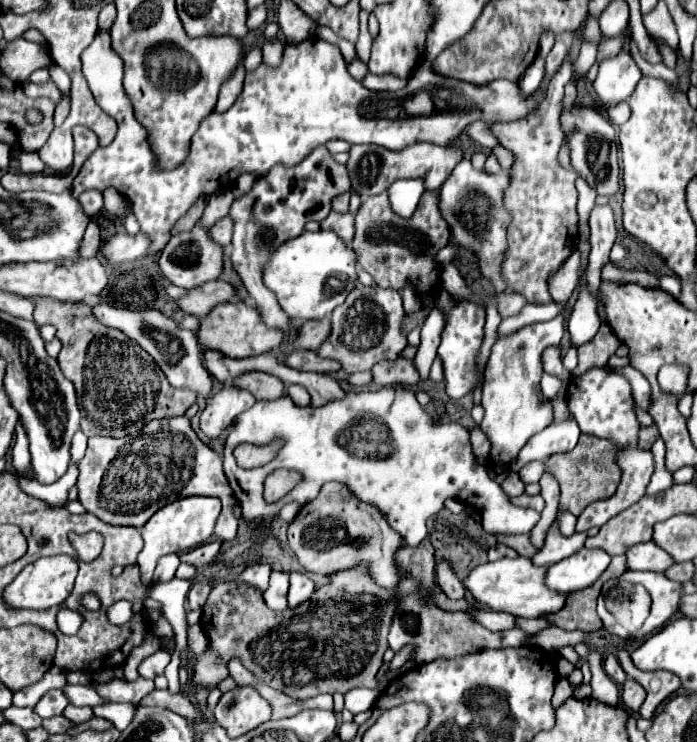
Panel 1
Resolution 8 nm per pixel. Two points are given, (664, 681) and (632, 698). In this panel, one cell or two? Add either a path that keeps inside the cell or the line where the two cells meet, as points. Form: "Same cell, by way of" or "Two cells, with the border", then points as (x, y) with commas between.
Two cells, with the border (628, 677), (641, 684), (646, 692), (645, 702), (640, 707), (638, 716)

